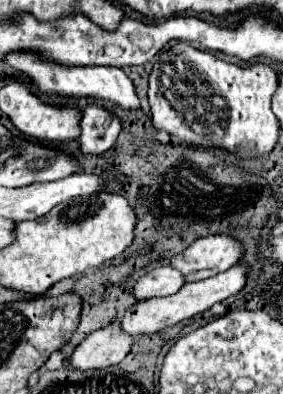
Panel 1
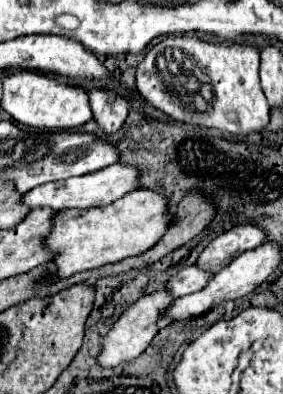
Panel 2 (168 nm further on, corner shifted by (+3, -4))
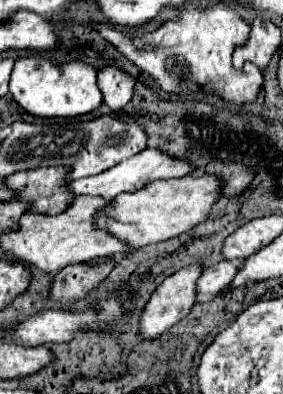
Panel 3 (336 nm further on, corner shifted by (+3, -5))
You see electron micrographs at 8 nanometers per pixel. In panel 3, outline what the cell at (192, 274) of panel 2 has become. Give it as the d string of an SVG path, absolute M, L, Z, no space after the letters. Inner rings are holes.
M220 261L216 265L204 267L204 273L200 275L200 281L196 283L196 303L208 301L220 291L228 287L232 277L236 275L236 265L230 261Z

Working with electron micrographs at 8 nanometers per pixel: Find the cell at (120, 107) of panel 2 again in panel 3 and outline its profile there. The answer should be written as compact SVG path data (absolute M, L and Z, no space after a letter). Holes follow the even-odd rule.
M106 67L98 71L98 85L102 93L102 103L108 105L112 113L118 113L132 99L134 77L116 67Z

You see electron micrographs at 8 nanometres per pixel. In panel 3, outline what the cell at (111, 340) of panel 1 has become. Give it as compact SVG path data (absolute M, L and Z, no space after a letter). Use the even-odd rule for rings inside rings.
M188 265L184 269L180 269L178 273L166 277L156 291L150 295L150 301L146 303L142 315L140 315L140 329L138 329L138 337L142 341L150 341L160 337L160 333L168 331L172 325L176 325L180 319L184 319L192 305L194 305L194 293L196 293L196 279L200 277L202 267L200 265Z

